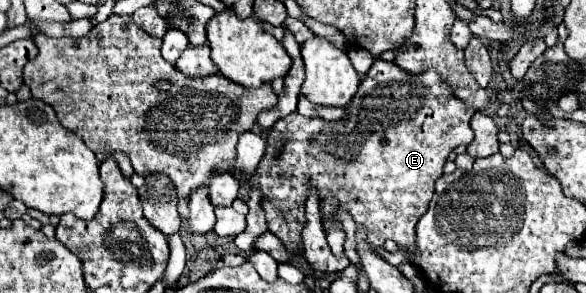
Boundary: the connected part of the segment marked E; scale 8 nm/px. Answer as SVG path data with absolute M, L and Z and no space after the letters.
M375 60L369 68L353 102L349 102L345 110L347 118L337 122L305 118L293 112L271 128L267 152L255 176L249 180L251 186L261 188L267 196L263 206L269 232L273 232L289 252L297 254L301 228L305 226L303 210L307 188L317 186L319 198L325 198L327 192L335 192L339 208L347 210L357 224L367 228L373 246L383 246L383 242L391 238L399 246L415 250L415 224L429 208L435 180L443 174L449 152L455 146L468 146L473 142L473 130L469 128L473 110L453 98L449 86L441 86L433 70L413 78L397 70L393 62L381 60Z

